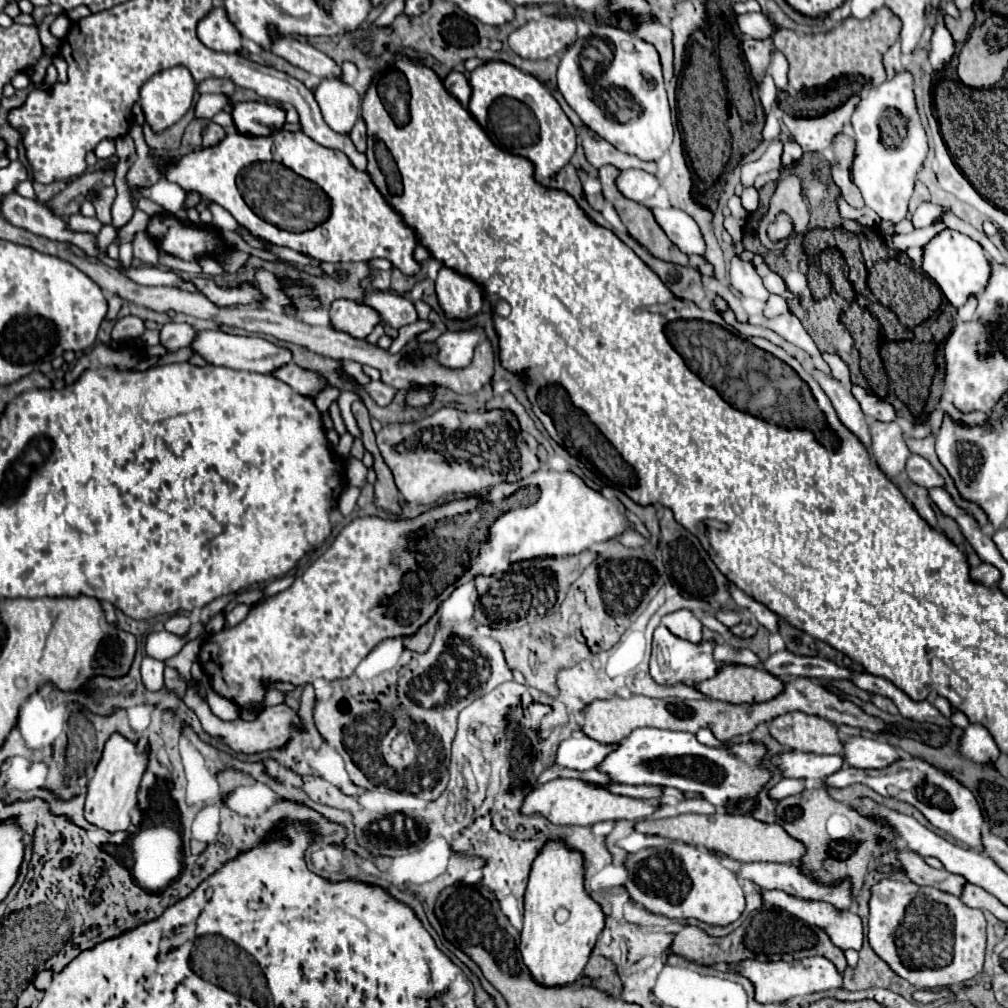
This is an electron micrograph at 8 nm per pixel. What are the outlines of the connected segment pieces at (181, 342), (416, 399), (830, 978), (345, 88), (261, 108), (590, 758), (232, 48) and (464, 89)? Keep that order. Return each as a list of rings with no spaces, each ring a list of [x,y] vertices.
[[[168,322],[160,330],[160,342],[168,350],[178,350],[184,346],[190,346],[196,338],[196,330],[190,324],[178,324],[178,322]]]
[[[422,386],[422,390],[418,390],[418,392],[414,392],[414,394],[408,394],[408,404],[410,406],[426,406],[428,402],[430,402],[430,390],[432,386]]]
[[[812,956],[812,958],[802,958],[802,960],[792,960],[792,962],[758,962],[758,960],[746,960],[742,962],[744,970],[740,974],[744,974],[746,978],[750,978],[756,986],[756,1000],[762,1004],[770,1004],[770,1002],[786,1002],[788,998],[794,996],[804,996],[804,994],[812,994],[812,992],[820,992],[820,990],[830,990],[830,988],[840,988],[842,986],[842,974],[836,970],[836,966],[824,958],[824,956]]]
[[[322,78],[322,82],[314,90],[314,96],[326,124],[336,132],[350,132],[360,116],[360,94],[338,78]]]
[[[240,102],[232,108],[232,120],[240,134],[270,136],[284,128],[286,112],[276,104]]]
[[[570,736],[560,744],[556,764],[574,770],[590,770],[598,768],[614,750],[618,750],[618,744],[602,744],[588,736]]]
[[[212,8],[208,16],[198,22],[198,38],[204,46],[216,52],[240,52],[242,36],[228,20],[224,8]]]
[[[450,72],[442,82],[444,82],[444,88],[446,88],[462,106],[468,104],[468,100],[470,100],[470,84],[468,84],[468,78],[466,78],[462,72]]]

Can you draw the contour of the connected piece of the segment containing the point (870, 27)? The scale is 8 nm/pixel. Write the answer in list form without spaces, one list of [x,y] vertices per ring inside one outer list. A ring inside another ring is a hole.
[[[888,8],[876,10],[870,18],[848,18],[842,26],[820,34],[796,34],[792,30],[778,30],[774,34],[774,48],[788,60],[788,86],[792,90],[822,86],[828,80],[844,74],[862,76],[870,86],[882,84],[886,72],[882,66],[882,54],[898,40],[900,20]]]

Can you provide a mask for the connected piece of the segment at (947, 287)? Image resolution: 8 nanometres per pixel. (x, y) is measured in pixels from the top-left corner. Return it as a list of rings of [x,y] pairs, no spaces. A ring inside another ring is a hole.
[[[944,230],[938,236],[934,236],[928,246],[924,246],[922,270],[940,286],[948,302],[954,308],[960,308],[962,304],[966,304],[970,294],[978,296],[980,292],[984,292],[992,274],[992,262],[976,240],[954,230]]]

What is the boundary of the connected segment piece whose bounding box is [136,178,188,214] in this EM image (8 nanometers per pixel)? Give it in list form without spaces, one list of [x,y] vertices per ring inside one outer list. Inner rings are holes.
[[[162,178],[162,180],[158,180],[152,186],[136,188],[136,196],[138,198],[148,198],[148,200],[160,204],[164,210],[176,214],[184,206],[184,202],[188,198],[188,190],[184,190],[182,186]]]

